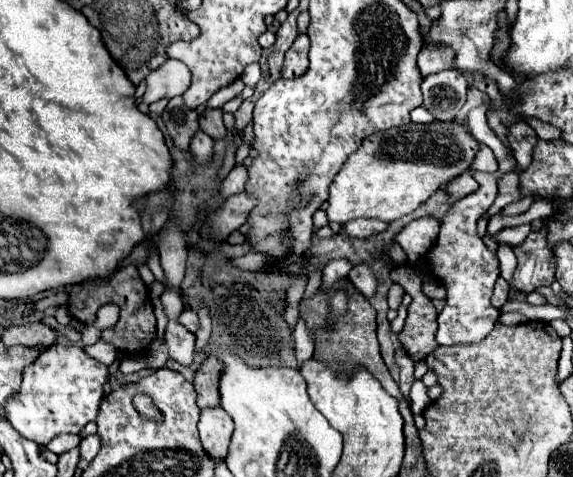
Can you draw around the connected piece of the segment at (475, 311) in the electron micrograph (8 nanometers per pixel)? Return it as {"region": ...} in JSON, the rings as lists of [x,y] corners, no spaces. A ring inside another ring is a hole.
{"region":[[[483,103],[475,109],[471,109],[467,115],[467,125],[477,141],[491,147],[491,151],[495,153],[495,157],[499,161],[499,171],[495,171],[495,173],[471,171],[473,179],[479,183],[479,189],[475,193],[469,193],[467,197],[463,197],[459,203],[455,203],[445,213],[445,217],[441,221],[441,233],[437,237],[437,243],[425,255],[425,261],[431,269],[433,279],[439,281],[447,291],[445,307],[437,317],[437,323],[439,323],[437,343],[439,345],[477,343],[493,331],[493,325],[499,319],[499,311],[489,301],[491,293],[493,293],[493,285],[499,277],[499,263],[497,263],[495,253],[489,251],[489,247],[477,235],[477,219],[493,205],[495,195],[497,195],[497,179],[515,167],[515,157],[507,153],[505,145],[489,129],[487,119],[485,119],[487,107],[489,105]]]}

